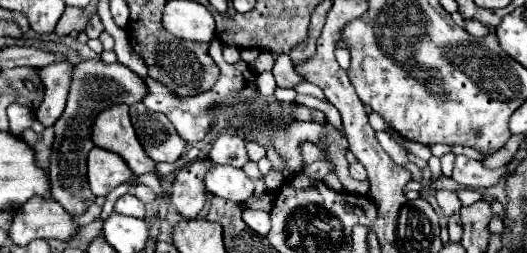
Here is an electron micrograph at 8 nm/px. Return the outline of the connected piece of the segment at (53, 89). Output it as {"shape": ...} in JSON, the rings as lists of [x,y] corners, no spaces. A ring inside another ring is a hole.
{"shape":[[[45,67],[45,73],[41,73],[41,81],[45,85],[45,92],[35,116],[41,119],[45,127],[51,127],[55,125],[61,111],[65,109],[69,81],[61,81],[61,69],[47,69],[47,67]]]}

